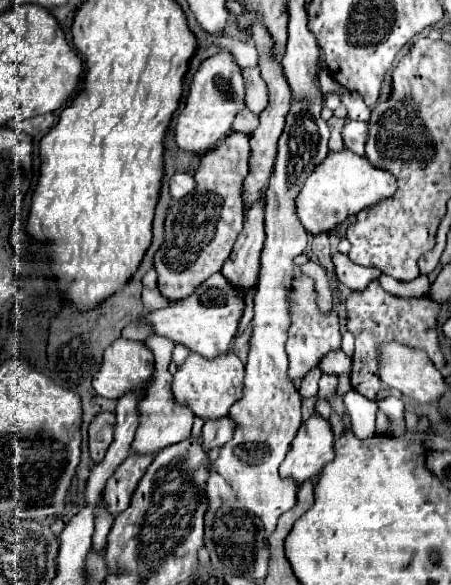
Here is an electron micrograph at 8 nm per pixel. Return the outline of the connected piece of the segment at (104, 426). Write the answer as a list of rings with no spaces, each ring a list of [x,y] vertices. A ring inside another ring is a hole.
[[[99,413],[89,425],[89,455],[93,463],[99,463],[113,441],[115,429],[115,415],[113,413]]]

